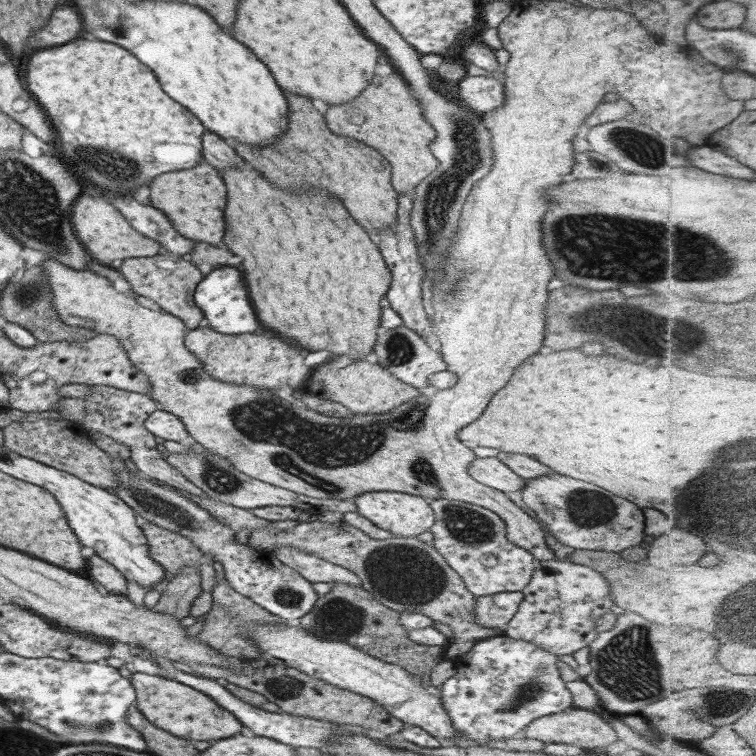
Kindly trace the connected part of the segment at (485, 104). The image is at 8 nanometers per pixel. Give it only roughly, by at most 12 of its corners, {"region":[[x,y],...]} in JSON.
{"region":[[466,75],[458,100],[482,116],[505,101],[504,81]]}

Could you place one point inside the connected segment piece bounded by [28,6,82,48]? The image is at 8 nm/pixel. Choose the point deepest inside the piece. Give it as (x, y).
(65, 24)

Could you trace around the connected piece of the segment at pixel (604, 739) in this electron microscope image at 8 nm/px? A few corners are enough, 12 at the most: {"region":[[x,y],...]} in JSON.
{"region":[[568,708],[536,718],[526,738],[587,751],[616,742],[595,711]]}

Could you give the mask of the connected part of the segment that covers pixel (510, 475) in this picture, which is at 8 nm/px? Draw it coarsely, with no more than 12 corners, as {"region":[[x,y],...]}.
{"region":[[476,457],[467,471],[503,493],[521,491],[525,479],[498,457]]}

